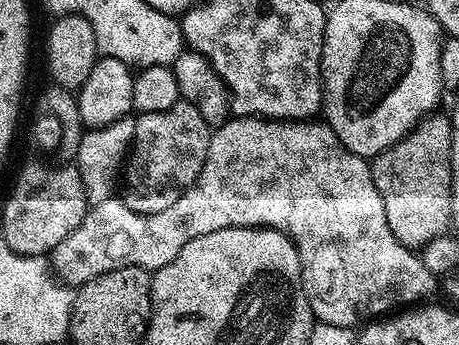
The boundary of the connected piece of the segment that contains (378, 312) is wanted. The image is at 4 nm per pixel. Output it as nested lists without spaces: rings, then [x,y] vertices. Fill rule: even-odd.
[[[254,116],[231,118],[225,124],[221,124],[219,128],[211,131],[208,154],[204,158],[204,166],[200,170],[196,182],[192,182],[192,186],[188,190],[184,190],[184,194],[180,194],[180,198],[176,198],[176,202],[172,202],[172,206],[168,206],[168,210],[160,210],[156,214],[145,216],[139,212],[128,210],[128,206],[120,198],[111,198],[108,202],[93,205],[87,211],[84,222],[80,222],[80,226],[76,226],[76,230],[72,230],[72,234],[68,234],[68,238],[64,238],[64,242],[60,242],[60,246],[54,248],[52,266],[65,283],[71,286],[81,286],[100,274],[120,270],[124,266],[140,266],[147,270],[168,266],[168,262],[172,262],[172,258],[176,258],[176,254],[180,254],[180,250],[184,250],[184,246],[188,246],[188,242],[192,242],[192,238],[200,238],[200,234],[212,234],[212,230],[224,230],[225,228],[275,228],[278,232],[283,232],[298,248],[306,297],[314,312],[315,321],[324,324],[354,328],[363,322],[385,317],[395,310],[402,310],[407,306],[429,301],[433,297],[430,295],[434,292],[436,278],[428,270],[428,266],[424,266],[421,255],[417,251],[404,247],[396,238],[396,234],[392,234],[392,230],[388,226],[388,214],[384,214],[384,202],[380,198],[380,190],[376,190],[374,185],[374,173],[367,157],[352,154],[352,150],[348,150],[342,145],[340,138],[336,138],[334,131],[325,122],[263,120]]]

